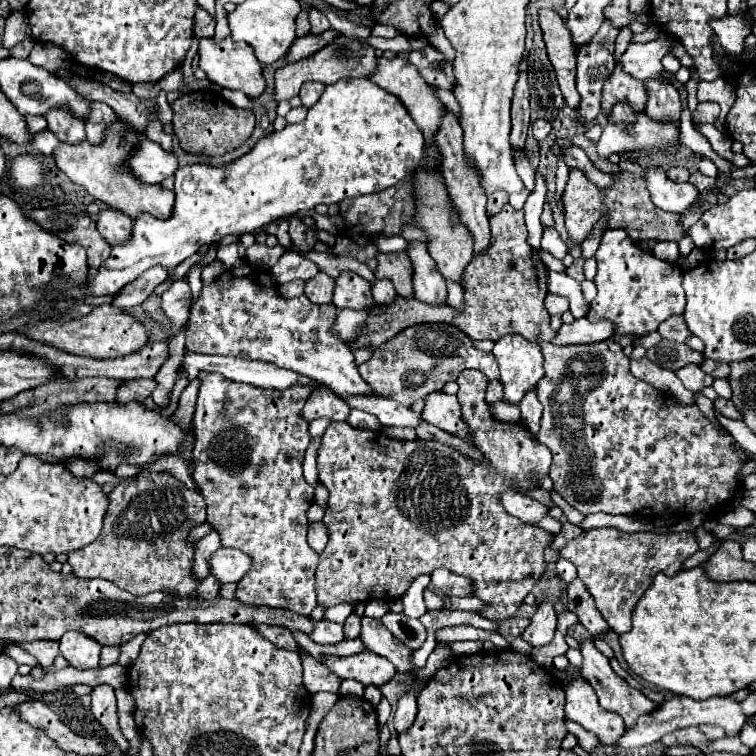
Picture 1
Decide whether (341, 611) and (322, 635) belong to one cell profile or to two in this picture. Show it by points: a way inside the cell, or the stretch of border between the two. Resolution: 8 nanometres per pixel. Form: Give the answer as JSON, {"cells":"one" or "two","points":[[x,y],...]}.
{"cells":"two","points":[[323,619],[328,620],[329,622],[335,622],[336,624],[343,624]]}

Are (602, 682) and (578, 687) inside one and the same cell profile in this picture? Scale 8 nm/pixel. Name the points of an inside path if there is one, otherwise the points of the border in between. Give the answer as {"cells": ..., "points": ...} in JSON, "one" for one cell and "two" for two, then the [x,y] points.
{"cells":"two","points":[[581,674],[593,687],[601,708],[606,708],[621,716],[626,729]]}

